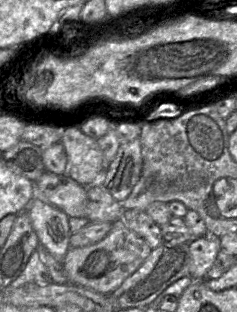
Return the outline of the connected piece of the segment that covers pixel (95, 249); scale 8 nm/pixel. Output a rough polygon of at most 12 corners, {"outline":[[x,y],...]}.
{"outline":[[119,219],[101,241],[70,247],[70,283],[109,295],[152,250]]}

